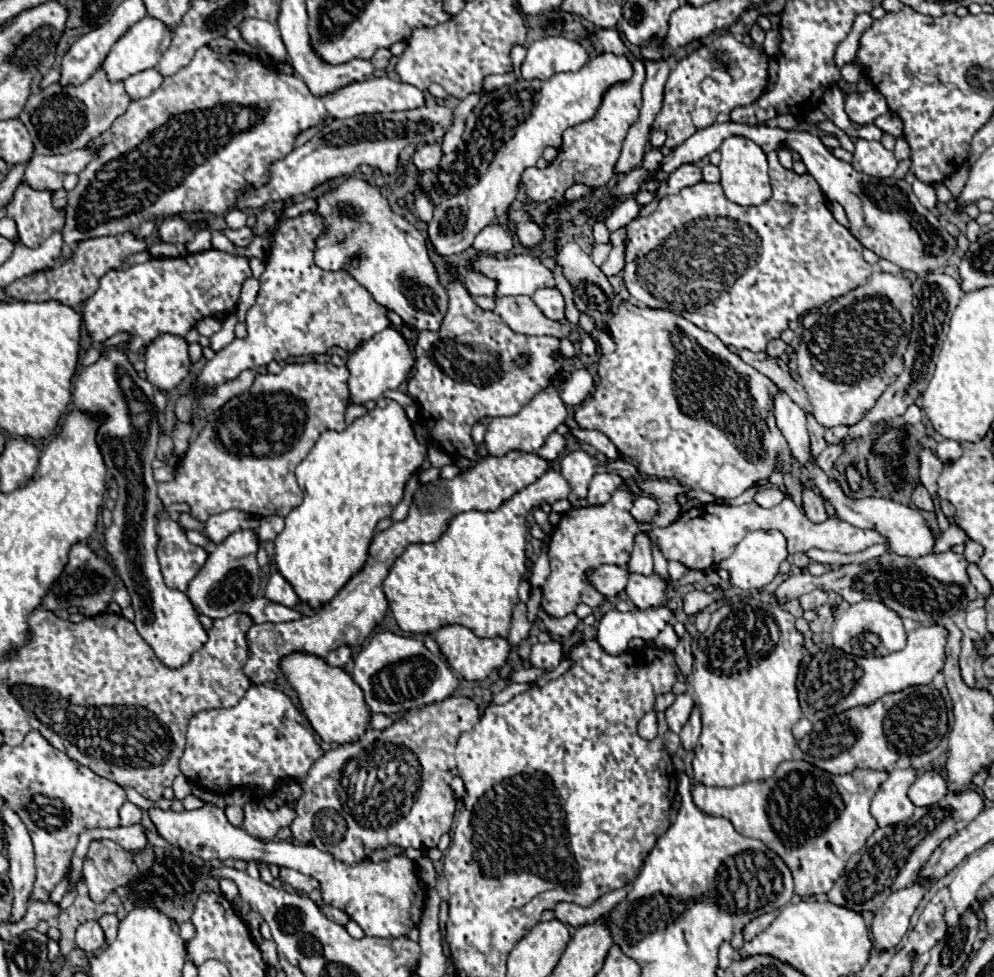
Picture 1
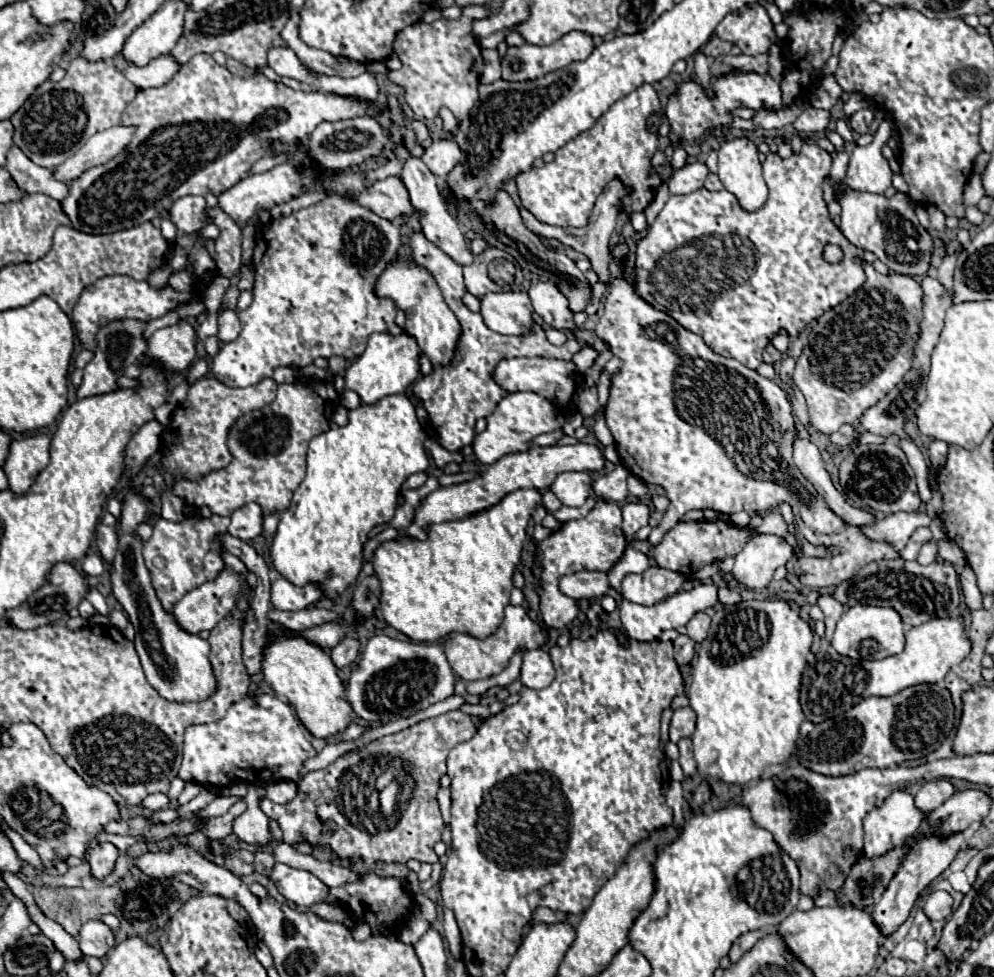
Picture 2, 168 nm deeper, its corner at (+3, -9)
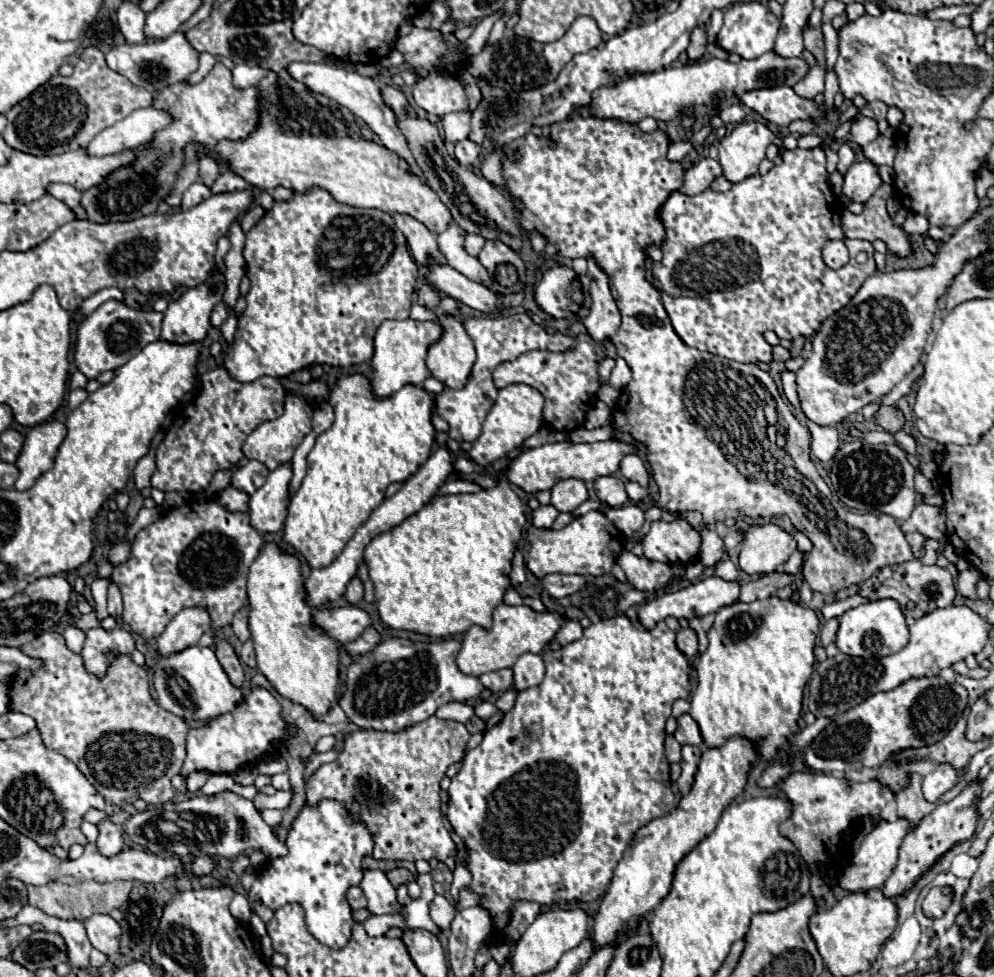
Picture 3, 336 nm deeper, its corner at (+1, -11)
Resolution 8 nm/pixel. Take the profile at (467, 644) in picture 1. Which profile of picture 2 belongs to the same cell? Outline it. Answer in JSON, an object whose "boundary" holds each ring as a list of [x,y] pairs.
{"boundary":[[[506,606],[504,612],[506,612],[506,616],[504,616],[504,622],[500,624],[500,628],[492,636],[488,636],[484,640],[472,638],[468,634],[458,634],[458,632],[452,632],[452,634],[446,636],[444,652],[446,652],[448,664],[452,666],[452,670],[462,680],[470,682],[470,680],[484,680],[484,678],[496,676],[508,666],[512,654],[520,646],[524,646],[528,650],[542,646],[542,628],[528,618],[528,614],[526,614],[526,610],[522,606]]]}

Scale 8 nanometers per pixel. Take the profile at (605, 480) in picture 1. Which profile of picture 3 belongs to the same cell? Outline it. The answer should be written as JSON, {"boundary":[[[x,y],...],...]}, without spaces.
{"boundary":[[[604,476],[594,482],[596,496],[602,504],[610,508],[620,508],[628,502],[628,494],[624,488],[624,480],[616,476]]]}

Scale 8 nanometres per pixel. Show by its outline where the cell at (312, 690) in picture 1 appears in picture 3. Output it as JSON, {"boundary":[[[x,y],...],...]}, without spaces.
{"boundary":[[[266,542],[248,574],[248,628],[252,634],[260,672],[276,692],[306,706],[322,718],[336,702],[338,644],[312,624],[312,608],[306,602],[302,564],[274,542]]]}

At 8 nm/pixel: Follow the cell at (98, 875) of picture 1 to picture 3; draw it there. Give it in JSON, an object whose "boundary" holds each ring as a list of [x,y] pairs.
{"boundary":[[[110,818],[100,820],[96,826],[98,826],[98,830],[100,830],[98,840],[96,840],[96,846],[100,848],[100,852],[106,854],[106,856],[118,854],[118,852],[122,850],[122,846],[124,846],[122,830],[120,830]]]}

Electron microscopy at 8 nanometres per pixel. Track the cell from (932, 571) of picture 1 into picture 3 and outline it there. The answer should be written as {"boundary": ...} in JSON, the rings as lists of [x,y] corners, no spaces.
{"boundary":[[[910,560],[910,562],[902,562],[902,564],[896,564],[896,566],[886,566],[886,568],[878,570],[872,578],[868,578],[862,584],[860,596],[866,596],[868,600],[892,598],[900,604],[904,616],[918,620],[924,614],[928,614],[936,608],[946,608],[954,602],[954,598],[956,598],[956,580],[950,574],[950,570],[946,570],[946,568],[926,566],[920,560]]]}

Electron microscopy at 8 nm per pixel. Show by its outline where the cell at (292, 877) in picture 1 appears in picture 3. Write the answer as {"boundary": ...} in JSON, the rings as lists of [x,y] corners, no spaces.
{"boundary":[[[320,800],[316,806],[302,806],[284,844],[288,854],[268,860],[256,872],[248,898],[270,910],[278,910],[286,902],[298,902],[306,910],[308,932],[328,948],[344,948],[354,926],[346,892],[362,880],[362,858],[370,856],[374,848],[372,832],[362,820],[354,820],[340,800]]]}

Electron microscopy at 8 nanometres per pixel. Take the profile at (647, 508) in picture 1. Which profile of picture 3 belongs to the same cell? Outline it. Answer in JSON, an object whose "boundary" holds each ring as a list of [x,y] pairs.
{"boundary":[[[626,504],[620,508],[606,508],[606,516],[616,524],[616,528],[624,536],[632,536],[644,524],[644,510],[634,504]]]}

